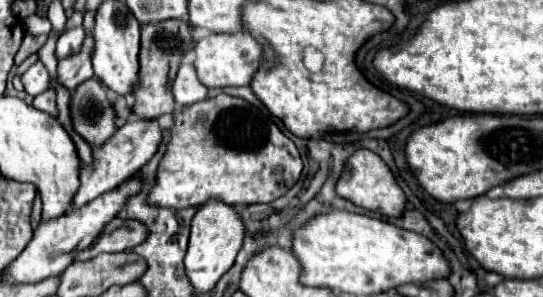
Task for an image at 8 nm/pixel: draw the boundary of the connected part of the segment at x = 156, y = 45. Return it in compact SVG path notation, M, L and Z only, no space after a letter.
M169 19L145 25L141 29L141 53L139 53L139 81L133 87L133 107L131 113L139 119L157 119L163 113L173 113L175 101L169 91L169 53L173 51L189 51L193 47L193 41L189 37L189 27L185 21Z

